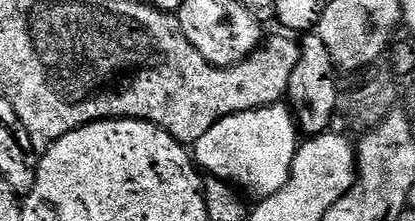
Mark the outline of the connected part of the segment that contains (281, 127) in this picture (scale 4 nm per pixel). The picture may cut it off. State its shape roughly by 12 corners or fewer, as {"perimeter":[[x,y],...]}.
{"perimeter":[[281,102],[228,116],[196,142],[218,181],[263,201],[299,147]]}

